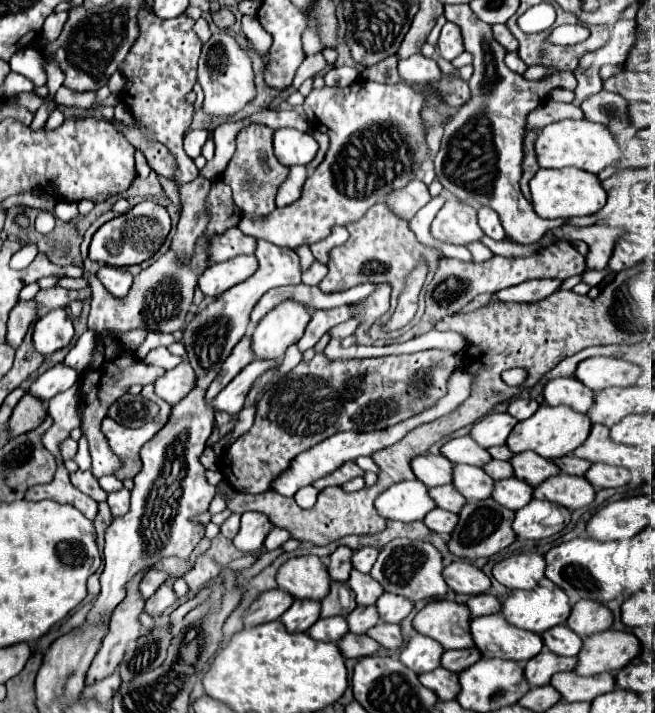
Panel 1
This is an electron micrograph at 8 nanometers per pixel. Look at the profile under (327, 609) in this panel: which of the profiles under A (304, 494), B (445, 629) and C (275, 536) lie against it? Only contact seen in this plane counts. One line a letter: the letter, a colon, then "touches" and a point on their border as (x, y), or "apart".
A: apart
B: apart
C: apart

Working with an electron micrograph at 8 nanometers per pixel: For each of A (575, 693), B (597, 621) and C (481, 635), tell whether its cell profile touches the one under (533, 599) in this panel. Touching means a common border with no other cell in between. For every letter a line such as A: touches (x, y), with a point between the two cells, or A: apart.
A: apart
B: touches (569, 613)
C: touches (517, 626)

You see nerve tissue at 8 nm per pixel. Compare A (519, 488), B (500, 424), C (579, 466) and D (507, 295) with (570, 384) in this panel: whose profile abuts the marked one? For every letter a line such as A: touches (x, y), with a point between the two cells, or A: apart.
A: apart
B: apart
C: apart
D: apart

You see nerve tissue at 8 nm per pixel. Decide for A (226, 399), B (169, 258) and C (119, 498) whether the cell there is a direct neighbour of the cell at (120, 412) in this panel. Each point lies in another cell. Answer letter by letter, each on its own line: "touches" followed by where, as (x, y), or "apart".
A: apart
B: touches (115, 402)
C: apart

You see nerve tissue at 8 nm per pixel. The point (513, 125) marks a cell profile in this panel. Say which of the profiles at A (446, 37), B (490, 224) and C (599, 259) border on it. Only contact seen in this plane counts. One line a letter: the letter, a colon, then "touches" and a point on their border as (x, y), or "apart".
A: touches (462, 43)
B: touches (497, 214)
C: touches (556, 228)

